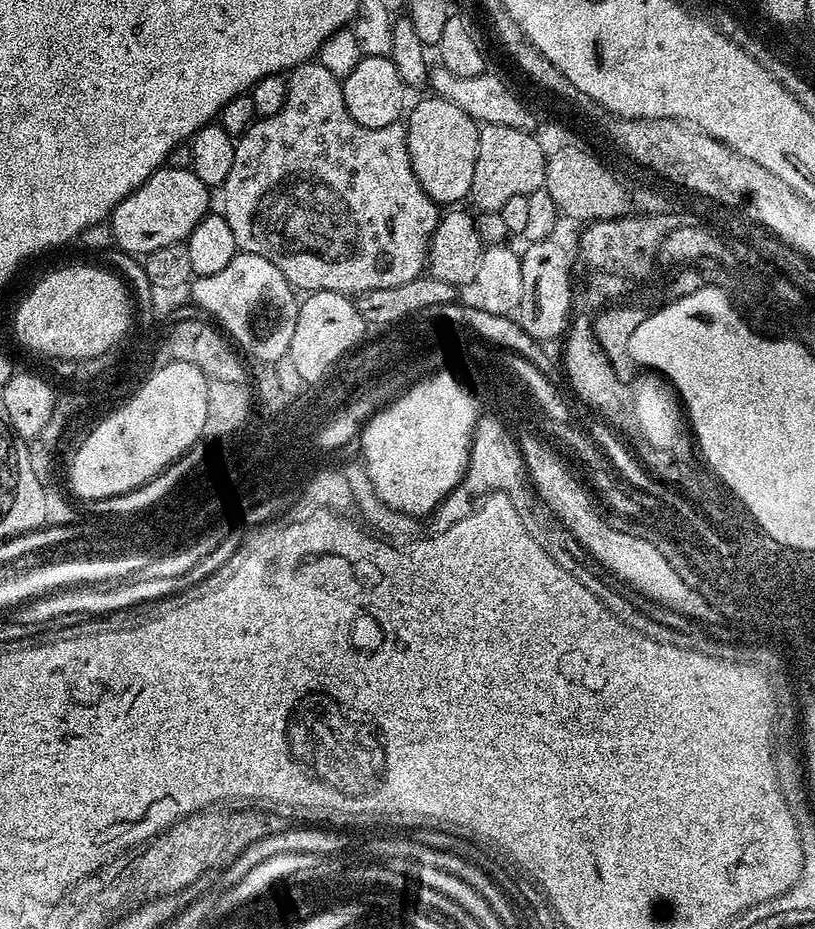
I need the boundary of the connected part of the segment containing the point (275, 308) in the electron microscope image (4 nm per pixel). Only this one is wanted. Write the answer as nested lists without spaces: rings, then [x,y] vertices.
[[[237,251],[235,258],[219,274],[195,277],[190,285],[191,292],[193,302],[209,312],[207,315],[231,337],[235,347],[241,353],[249,352],[254,359],[265,360],[268,364],[288,356],[290,342],[294,342],[294,326],[298,322],[300,305],[297,293],[282,274],[282,270],[278,270],[278,266],[274,266],[274,262],[270,262],[258,254]]]

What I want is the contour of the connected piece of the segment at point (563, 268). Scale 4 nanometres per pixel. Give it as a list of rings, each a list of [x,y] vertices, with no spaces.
[[[556,238],[534,240],[522,252],[520,265],[524,279],[524,297],[519,311],[524,312],[522,326],[526,334],[541,342],[559,341],[565,335],[573,315],[574,272],[572,274],[573,257],[556,241]]]

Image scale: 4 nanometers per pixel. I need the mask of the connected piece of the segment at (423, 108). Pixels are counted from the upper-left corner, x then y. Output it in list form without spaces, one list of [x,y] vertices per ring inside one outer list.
[[[428,94],[425,100],[420,100],[412,108],[412,113],[406,119],[408,130],[408,153],[414,174],[426,190],[426,194],[438,206],[456,206],[461,203],[460,199],[467,197],[472,190],[474,182],[474,162],[478,158],[478,138],[480,137],[480,128],[477,121],[466,114],[454,102],[443,100],[441,96]]]

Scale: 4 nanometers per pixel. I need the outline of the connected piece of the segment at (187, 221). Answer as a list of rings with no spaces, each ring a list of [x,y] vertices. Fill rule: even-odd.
[[[165,166],[160,168],[154,174],[150,174],[150,178],[146,178],[146,182],[137,192],[130,193],[112,211],[110,223],[115,247],[121,252],[127,252],[130,256],[139,257],[150,250],[159,250],[161,246],[170,246],[187,241],[188,235],[194,230],[194,226],[198,226],[198,222],[202,222],[204,217],[209,215],[208,196],[210,196],[210,189],[192,173],[191,167],[173,168]]]

